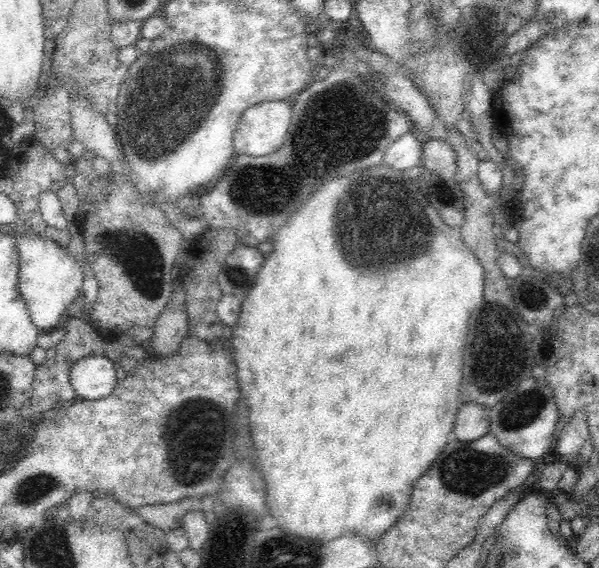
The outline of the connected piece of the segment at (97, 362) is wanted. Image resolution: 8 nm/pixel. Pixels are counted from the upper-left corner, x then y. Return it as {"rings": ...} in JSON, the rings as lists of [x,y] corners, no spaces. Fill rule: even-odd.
{"rings":[[[109,355],[87,356],[69,370],[69,381],[79,400],[101,400],[117,383],[115,360]]]}

